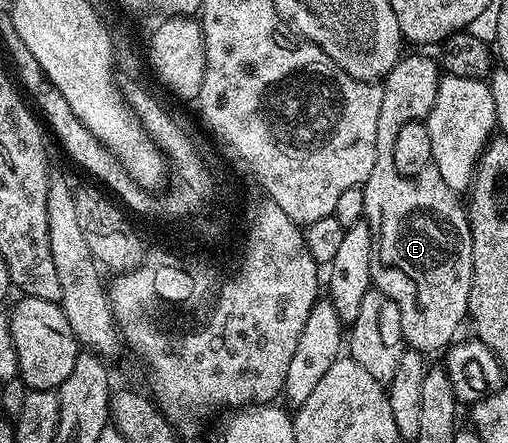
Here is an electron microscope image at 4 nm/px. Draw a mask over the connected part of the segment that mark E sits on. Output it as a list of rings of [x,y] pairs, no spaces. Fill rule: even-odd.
[[[403,54],[399,58],[398,63],[386,74],[384,82],[381,84],[382,100],[380,101],[380,118],[376,125],[376,161],[372,165],[372,173],[368,173],[368,181],[362,184],[362,192],[364,193],[364,209],[362,214],[364,221],[372,229],[372,253],[370,254],[370,278],[373,286],[379,291],[383,291],[388,297],[392,297],[392,301],[396,301],[396,305],[400,309],[400,325],[402,326],[402,335],[406,339],[407,348],[420,351],[423,353],[431,353],[430,351],[441,352],[443,349],[449,348],[450,344],[455,342],[456,336],[459,334],[458,326],[461,325],[462,319],[467,318],[470,310],[470,290],[472,289],[472,269],[474,262],[472,261],[472,233],[470,232],[470,216],[467,208],[460,200],[459,192],[452,190],[444,182],[444,177],[440,177],[440,173],[433,165],[424,168],[420,173],[415,175],[401,175],[394,164],[394,150],[396,149],[396,133],[400,133],[400,129],[404,129],[404,125],[409,123],[417,123],[425,120],[427,113],[432,109],[432,105],[436,101],[436,89],[440,78],[440,63],[437,58],[429,59],[426,55],[409,55]]]

